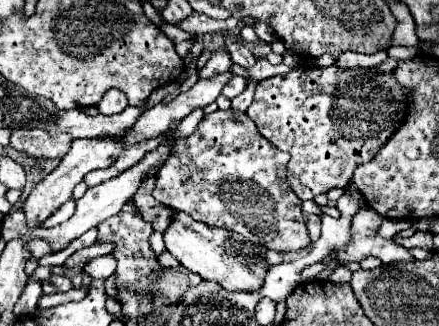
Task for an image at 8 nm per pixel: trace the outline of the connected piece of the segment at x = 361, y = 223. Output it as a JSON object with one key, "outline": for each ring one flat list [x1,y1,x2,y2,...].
{"outline":[[362,207,352,217,352,239,348,245,332,251,328,257,324,257,324,263,338,261,340,265,346,263,360,263,364,257,372,255,378,257,382,263,394,263,394,261,412,261,414,257,404,249,402,245,396,245,392,239,384,239,378,235,378,227,382,223,382,215,376,213,372,207]]}

